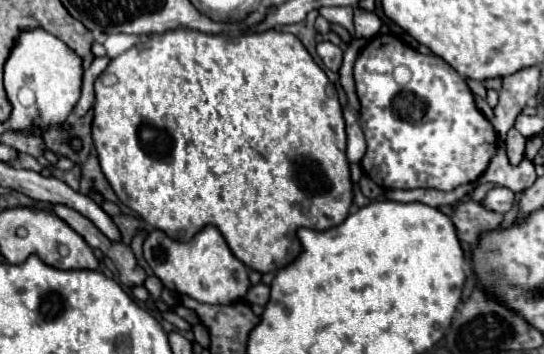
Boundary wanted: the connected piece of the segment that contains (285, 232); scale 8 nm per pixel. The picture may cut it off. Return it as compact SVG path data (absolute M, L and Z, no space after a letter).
M176 29L162 35L152 35L150 41L138 43L110 61L108 69L96 79L96 103L92 123L94 147L100 167L112 185L118 199L136 211L146 223L164 231L176 241L190 241L206 225L214 225L226 239L230 251L250 269L270 273L278 269L278 255L284 255L284 265L294 263L302 253L302 243L296 235L298 227L314 229L316 223L342 223L354 199L350 167L346 159L346 131L338 95L326 73L314 63L306 47L292 35L282 31L264 31L248 35L206 35L200 31Z

